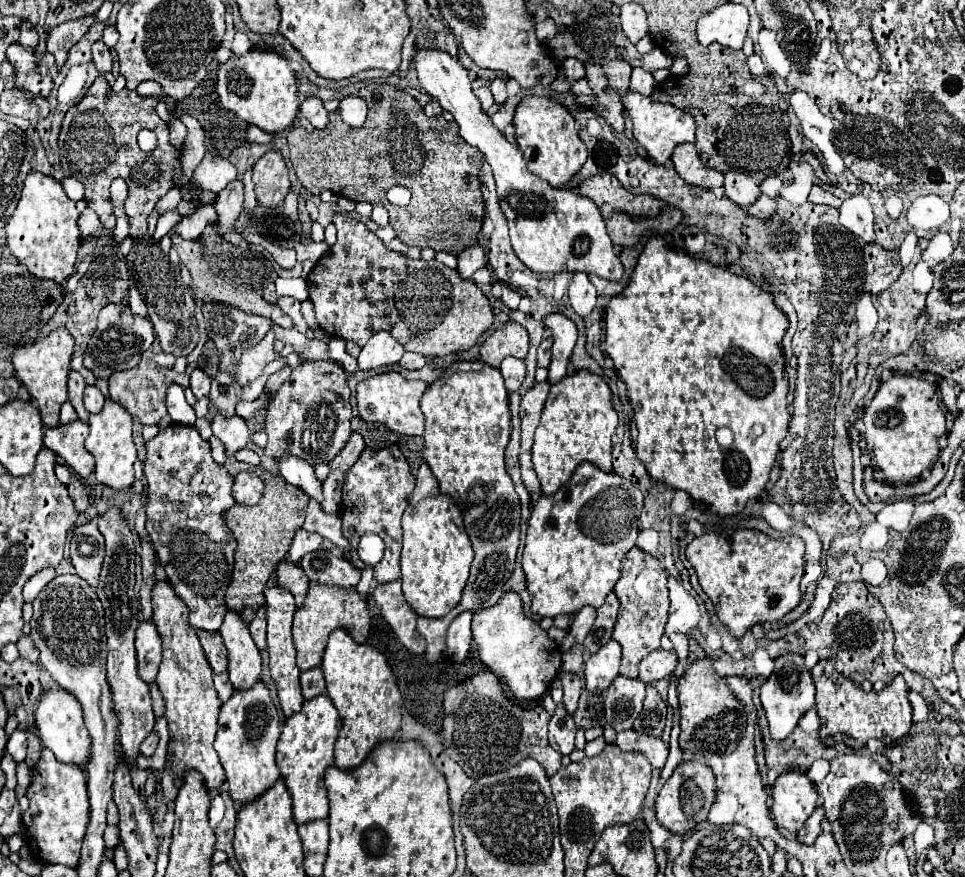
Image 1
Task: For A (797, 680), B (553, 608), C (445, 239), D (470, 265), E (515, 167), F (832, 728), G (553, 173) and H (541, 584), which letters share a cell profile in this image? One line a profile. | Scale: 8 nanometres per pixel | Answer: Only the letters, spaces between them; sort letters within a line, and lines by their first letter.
A
B H
C
D
E
F
G

